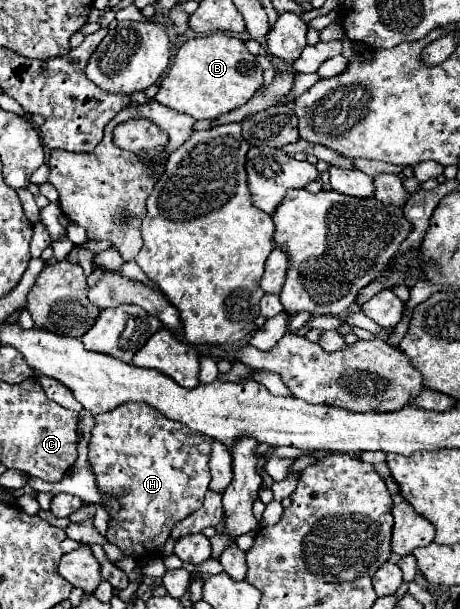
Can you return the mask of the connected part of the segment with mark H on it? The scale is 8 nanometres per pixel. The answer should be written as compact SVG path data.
M125 402L111 412L97 414L93 438L89 444L89 462L97 476L101 494L113 494L123 504L123 508L115 516L111 516L107 540L119 546L129 556L145 558L157 554L165 544L165 540L169 538L173 524L177 524L179 520L187 518L197 508L201 508L211 480L207 468L209 452L211 452L209 436L199 432L187 432L179 422L161 416L161 412L155 412L155 408L147 404Z

